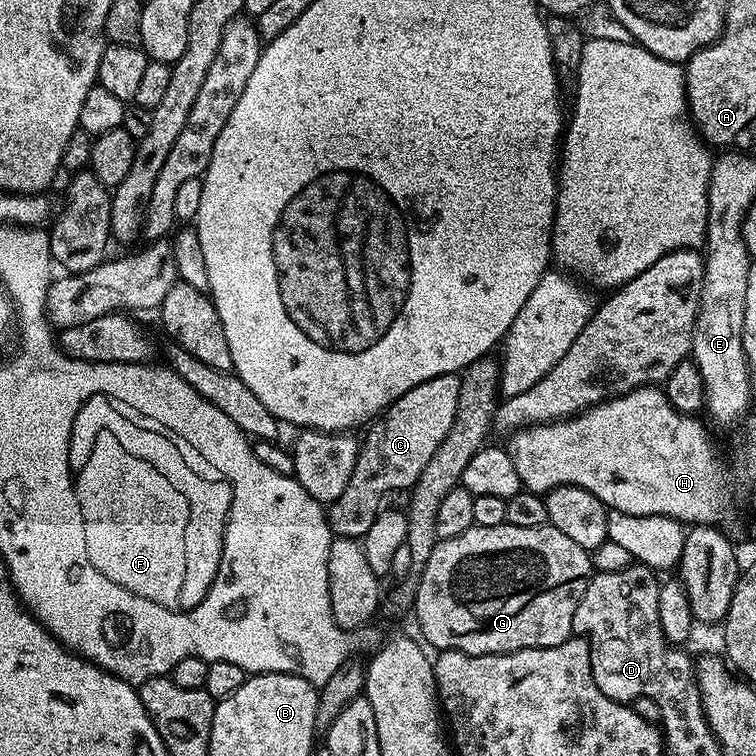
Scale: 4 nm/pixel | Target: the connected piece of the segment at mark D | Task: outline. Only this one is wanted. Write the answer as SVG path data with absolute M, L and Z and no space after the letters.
M633 562L627 568L622 570L614 570L613 572L596 572L592 579L588 582L588 589L582 598L582 602L578 606L578 610L574 614L573 633L584 639L588 643L591 656L591 672L594 674L595 685L602 690L602 694L606 694L612 700L620 703L631 704L639 697L648 697L656 700L659 708L663 708L664 704L672 704L672 708L680 708L680 716L701 716L704 713L704 703L700 698L700 687L697 684L695 661L693 657L689 657L683 647L671 645L665 638L664 631L661 626L661 619L658 613L658 594L660 593L661 581L656 580L657 573L649 567L645 567L639 562Z

